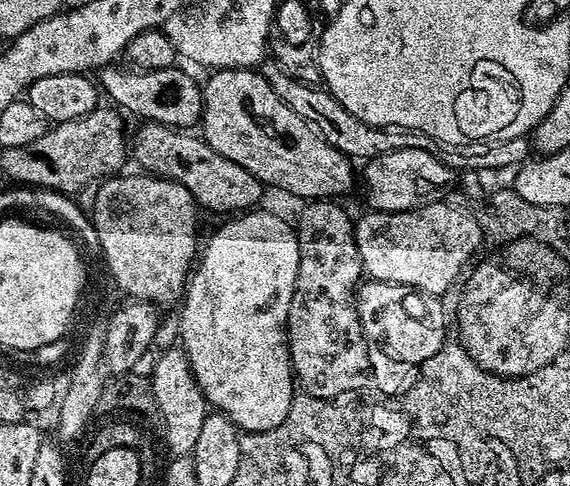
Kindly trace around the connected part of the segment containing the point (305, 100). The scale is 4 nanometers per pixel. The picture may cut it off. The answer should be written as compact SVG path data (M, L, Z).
M271 63L263 65L262 74L270 82L274 94L278 94L278 98L282 98L282 102L286 102L286 106L290 106L290 110L302 117L322 139L330 142L330 146L334 146L343 156L353 161L367 162L394 150L426 150L447 168L451 168L453 173L481 174L480 172L488 172L491 168L519 169L533 155L534 148L528 136L515 136L509 140L497 139L487 146L477 147L480 148L477 152L467 152L467 147L442 144L422 132L409 132L402 128L376 128L373 124L362 122L362 118L354 118L354 114L350 114L350 110L346 110L346 106L342 106L342 102L334 99L323 87L303 84L286 74L279 63Z

